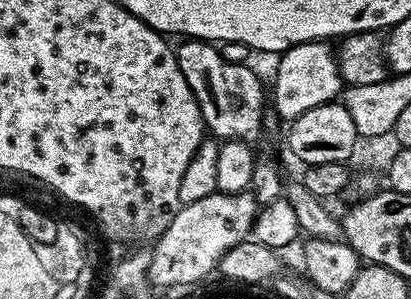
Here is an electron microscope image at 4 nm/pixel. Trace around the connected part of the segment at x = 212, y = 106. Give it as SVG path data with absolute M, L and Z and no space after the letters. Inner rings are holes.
M200 39L183 40L178 45L176 54L184 79L197 97L198 107L201 110L203 126L215 137L221 140L240 139L253 142L263 130L263 116L266 112L264 106L264 89L259 77L250 69L251 66L239 61L228 62L224 59L222 51L214 48L211 42Z

